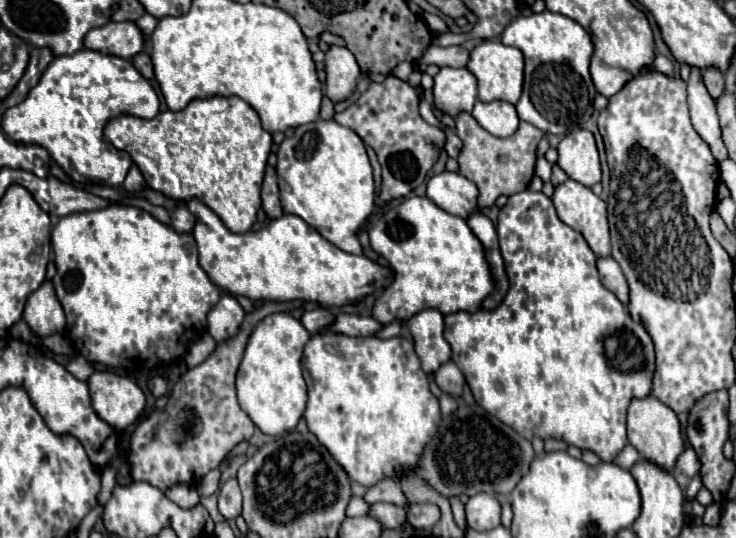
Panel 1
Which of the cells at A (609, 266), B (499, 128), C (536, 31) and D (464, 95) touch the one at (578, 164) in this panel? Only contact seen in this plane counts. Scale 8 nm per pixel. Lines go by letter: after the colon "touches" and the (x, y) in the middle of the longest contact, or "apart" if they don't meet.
A: apart
B: apart
C: touches (571, 131)
D: apart

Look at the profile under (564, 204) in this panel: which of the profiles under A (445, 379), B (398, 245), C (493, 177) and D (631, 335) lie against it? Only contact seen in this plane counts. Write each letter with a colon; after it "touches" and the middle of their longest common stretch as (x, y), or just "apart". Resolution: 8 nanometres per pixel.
A: apart
B: apart
C: apart
D: touches (572, 227)

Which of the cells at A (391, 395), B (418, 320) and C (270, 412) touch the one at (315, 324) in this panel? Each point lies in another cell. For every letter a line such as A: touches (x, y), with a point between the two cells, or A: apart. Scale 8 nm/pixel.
A: touches (319, 331)
B: apart
C: touches (305, 327)

